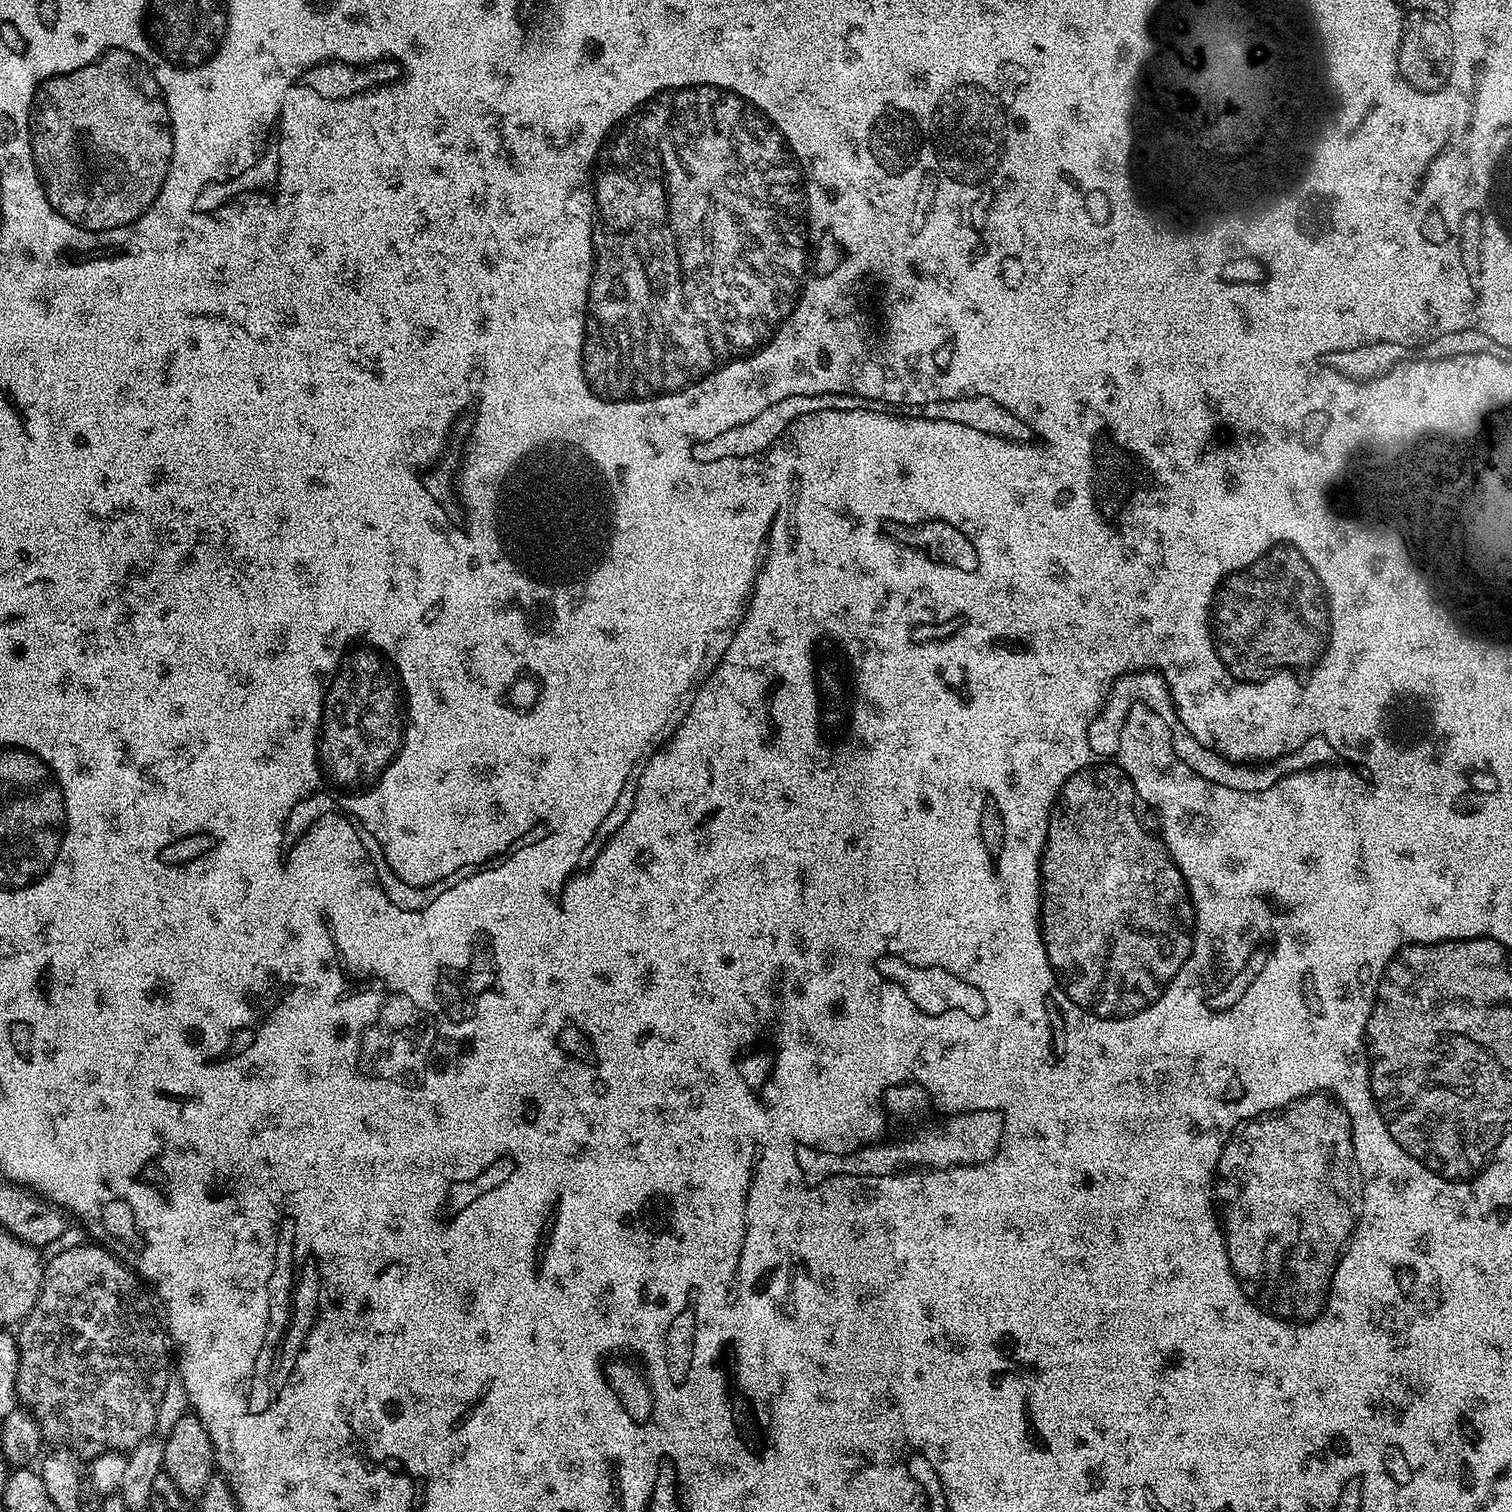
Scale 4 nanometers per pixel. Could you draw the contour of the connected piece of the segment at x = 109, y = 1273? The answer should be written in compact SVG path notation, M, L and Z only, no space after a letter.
M85 1242L44 1264L40 1293L34 1310L19 1325L16 1345L16 1398L40 1423L45 1441L67 1446L77 1457L95 1458L104 1452L127 1453L155 1433L158 1405L170 1379L170 1340L149 1289L108 1249Z

